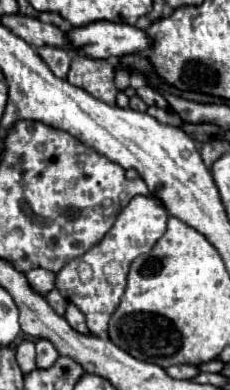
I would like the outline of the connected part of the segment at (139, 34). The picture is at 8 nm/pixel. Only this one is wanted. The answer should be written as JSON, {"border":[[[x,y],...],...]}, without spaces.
{"border":[[[105,20],[71,28],[67,34],[71,34],[71,42],[79,46],[79,52],[89,58],[121,58],[151,46],[151,40],[143,30]]]}

